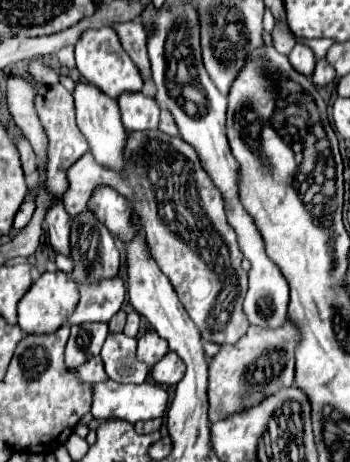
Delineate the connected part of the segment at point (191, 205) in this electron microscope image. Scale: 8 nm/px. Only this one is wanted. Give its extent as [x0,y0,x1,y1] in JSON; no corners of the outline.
[62,130,248,344]

